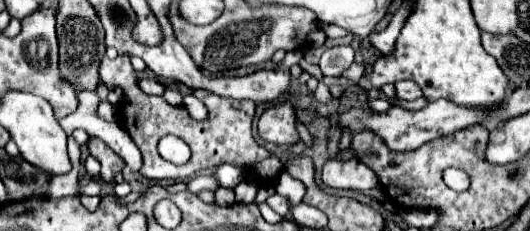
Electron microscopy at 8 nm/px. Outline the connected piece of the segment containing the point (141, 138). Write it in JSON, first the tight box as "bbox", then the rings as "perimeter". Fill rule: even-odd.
{"bbox":[99,55,271,183],"perimeter":[[[119,55],[117,59],[103,57],[101,67],[99,67],[99,75],[101,75],[101,81],[109,87],[109,91],[115,91],[117,87],[123,91],[121,105],[117,107],[117,123],[129,133],[129,137],[141,149],[143,167],[139,173],[143,177],[155,179],[155,181],[159,181],[159,179],[185,181],[185,179],[189,179],[201,171],[219,167],[221,163],[231,163],[231,165],[243,169],[245,175],[249,175],[247,181],[263,183],[261,177],[259,179],[255,177],[257,175],[255,163],[271,157],[271,153],[253,139],[253,131],[251,131],[251,121],[255,115],[255,103],[253,101],[237,101],[237,99],[221,97],[221,95],[215,95],[207,89],[201,89],[197,93],[197,97],[205,103],[209,115],[205,121],[195,121],[187,113],[185,107],[173,107],[163,97],[147,95],[145,91],[141,91],[139,77],[131,65],[129,55]],[[169,133],[183,137],[185,143],[191,147],[191,159],[185,165],[173,165],[173,163],[161,159],[159,151],[157,151],[157,143],[163,135],[169,135]]]}

